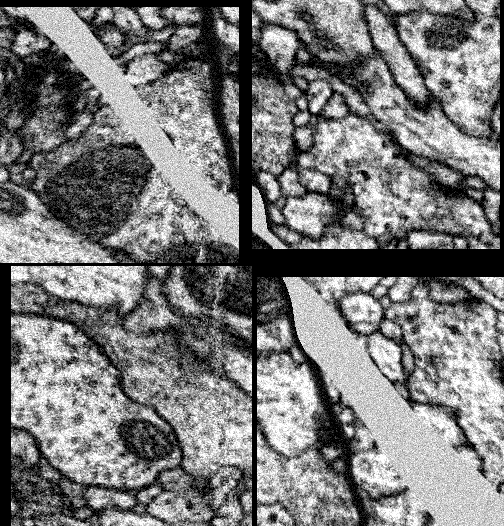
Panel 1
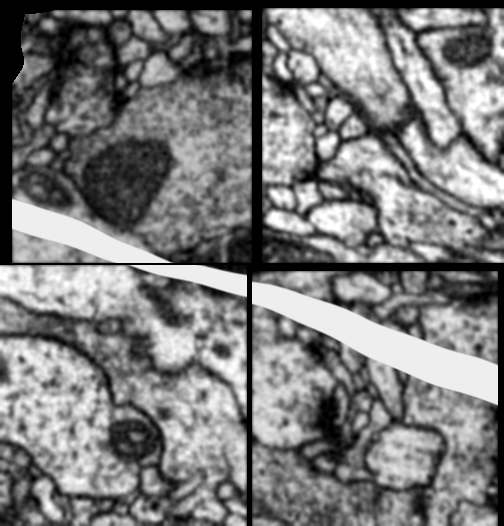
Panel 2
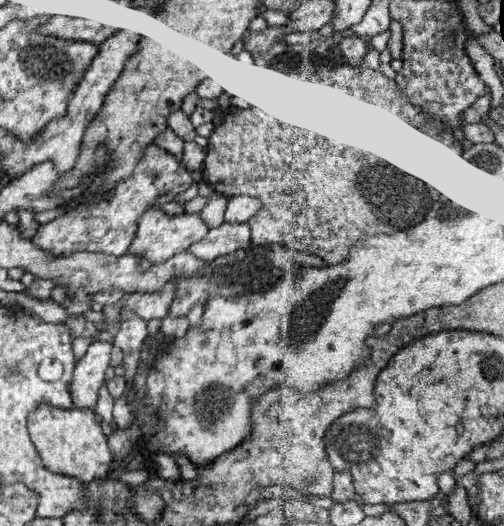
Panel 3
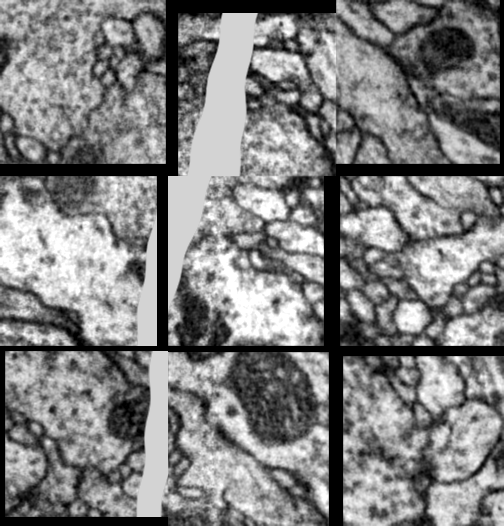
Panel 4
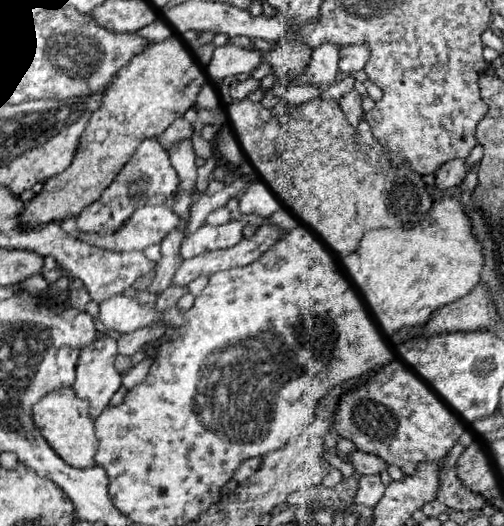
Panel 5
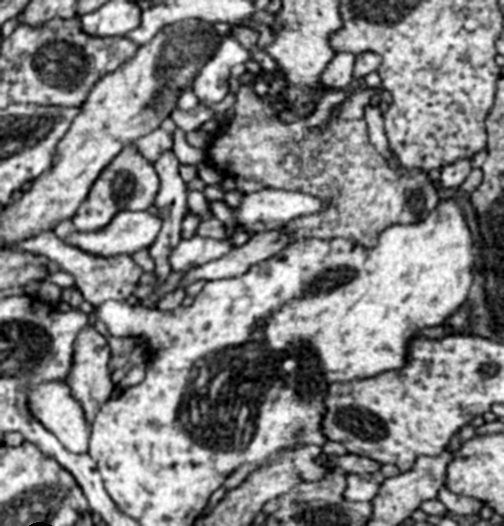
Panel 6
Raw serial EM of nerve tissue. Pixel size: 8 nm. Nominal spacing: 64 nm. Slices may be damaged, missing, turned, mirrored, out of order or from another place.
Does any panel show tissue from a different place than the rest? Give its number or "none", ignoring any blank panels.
none

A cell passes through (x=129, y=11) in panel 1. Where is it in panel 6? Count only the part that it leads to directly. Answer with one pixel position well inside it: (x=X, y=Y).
(x=367, y=62)

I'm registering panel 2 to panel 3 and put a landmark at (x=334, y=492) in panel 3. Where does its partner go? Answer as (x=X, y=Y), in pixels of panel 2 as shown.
(x=157, y=489)

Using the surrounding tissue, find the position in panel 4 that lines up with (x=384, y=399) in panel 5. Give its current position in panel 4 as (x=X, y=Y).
(x=124, y=398)

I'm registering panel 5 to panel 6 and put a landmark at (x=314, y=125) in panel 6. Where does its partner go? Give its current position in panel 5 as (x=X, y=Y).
(x=295, y=127)

